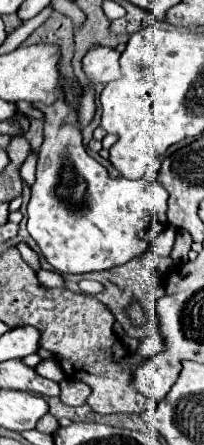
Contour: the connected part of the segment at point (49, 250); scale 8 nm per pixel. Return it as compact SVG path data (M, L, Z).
M60 77L58 89L62 95L56 103L32 103L44 113L44 143L38 149L36 183L28 203L28 233L58 273L106 271L142 255L150 239L164 229L168 193L156 181L112 179L82 145L78 109L68 103L70 91L80 101L80 83Z

